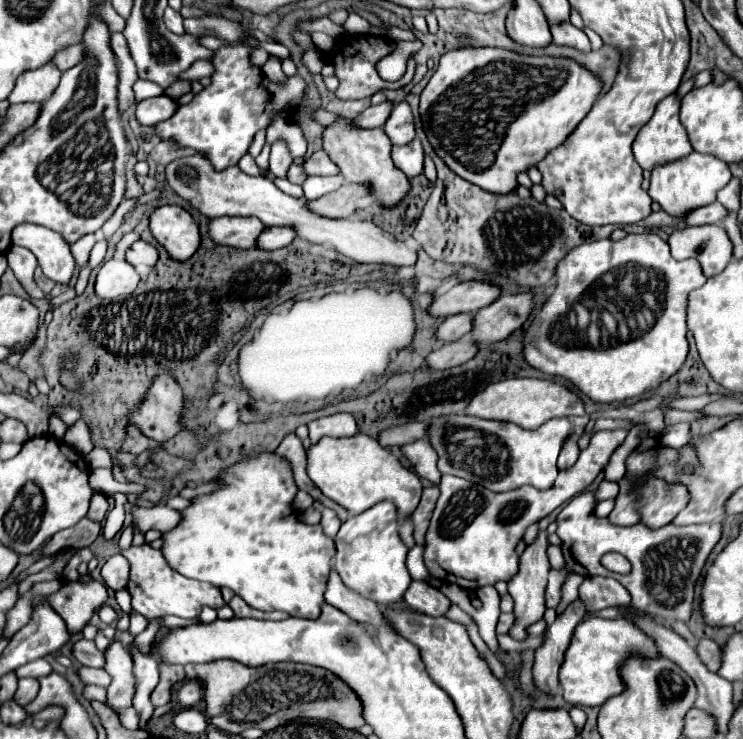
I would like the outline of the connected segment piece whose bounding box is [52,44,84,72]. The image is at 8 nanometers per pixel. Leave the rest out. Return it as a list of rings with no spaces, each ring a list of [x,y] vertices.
[[[76,44],[76,46],[70,46],[70,48],[56,52],[56,58],[52,58],[52,62],[58,64],[60,72],[64,72],[64,70],[76,66],[82,60],[82,56],[84,56],[84,50],[82,50],[80,44]]]

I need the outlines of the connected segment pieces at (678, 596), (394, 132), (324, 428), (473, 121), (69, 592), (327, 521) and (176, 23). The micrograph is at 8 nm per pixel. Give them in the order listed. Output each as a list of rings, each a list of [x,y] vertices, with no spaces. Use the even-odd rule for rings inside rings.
[[[584,492],[576,498],[572,498],[562,512],[556,518],[558,530],[556,534],[562,540],[562,552],[564,552],[564,560],[566,560],[566,568],[564,570],[550,570],[548,576],[548,588],[546,588],[546,606],[548,608],[556,608],[560,602],[560,586],[566,578],[566,572],[580,572],[584,576],[610,576],[616,578],[632,596],[632,606],[648,612],[656,618],[666,618],[666,620],[684,620],[688,622],[690,612],[692,612],[692,602],[694,602],[694,584],[706,564],[708,554],[712,552],[712,548],[718,544],[720,536],[722,536],[722,524],[714,522],[714,532],[698,532],[698,536],[690,536],[690,532],[664,532],[662,530],[650,530],[644,524],[634,524],[634,526],[614,526],[608,520],[596,518],[594,516],[594,494],[592,492]],[[606,552],[618,552],[622,556],[626,556],[632,564],[632,570],[628,574],[612,574],[610,570],[606,570],[600,564],[600,558]]]
[[[406,102],[396,104],[382,128],[394,146],[410,144],[410,140],[414,138],[414,122],[412,122],[410,106]]]
[[[332,414],[332,416],[312,420],[308,424],[308,430],[310,430],[310,442],[316,444],[324,436],[332,436],[332,438],[354,436],[356,422],[354,422],[354,416],[350,414]]]
[[[466,46],[466,48],[460,48],[460,50],[446,52],[440,58],[438,70],[432,74],[432,78],[428,80],[426,88],[420,94],[420,108],[418,108],[418,112],[420,112],[422,128],[424,128],[430,144],[432,144],[432,148],[444,160],[444,164],[448,164],[448,168],[452,168],[452,172],[460,174],[470,184],[476,184],[476,186],[484,188],[486,192],[508,194],[508,192],[516,190],[516,186],[518,186],[516,178],[518,178],[520,172],[528,172],[530,168],[534,168],[540,160],[544,160],[544,156],[552,148],[558,148],[574,132],[574,128],[580,124],[580,120],[590,112],[590,108],[596,102],[598,94],[600,94],[598,78],[592,72],[584,70],[582,66],[578,66],[576,62],[572,62],[572,60],[564,60],[564,58],[562,60],[560,58],[534,58],[534,56],[520,56],[520,54],[514,54],[514,52],[508,52],[508,50],[500,50],[500,48],[472,48],[472,46]]]
[[[96,580],[88,584],[68,582],[58,592],[50,596],[38,596],[34,598],[34,602],[40,598],[48,600],[50,606],[64,618],[68,632],[80,632],[88,624],[94,610],[100,608],[102,602],[108,598],[108,592],[106,586]]]
[[[324,508],[324,510],[322,510],[320,526],[322,526],[322,530],[324,530],[324,534],[326,534],[326,536],[334,538],[334,536],[336,536],[336,532],[338,532],[338,528],[340,528],[340,520],[336,518],[336,514],[334,514],[330,508]]]
[[[170,6],[166,8],[166,12],[164,12],[164,24],[166,24],[166,28],[170,30],[170,32],[174,32],[174,34],[184,34],[184,28],[182,28],[182,16],[176,12],[176,10],[172,10]]]

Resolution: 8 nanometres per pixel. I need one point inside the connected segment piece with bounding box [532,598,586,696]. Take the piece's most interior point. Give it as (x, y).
(557, 637)

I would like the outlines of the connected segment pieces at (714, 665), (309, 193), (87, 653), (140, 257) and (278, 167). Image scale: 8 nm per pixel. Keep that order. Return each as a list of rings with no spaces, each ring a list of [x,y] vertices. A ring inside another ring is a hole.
[[[702,638],[700,642],[698,642],[698,646],[696,646],[696,652],[698,652],[698,656],[700,656],[700,660],[702,660],[702,664],[712,672],[716,672],[718,668],[720,668],[720,646],[714,642],[714,640],[708,640],[708,638]],[[700,644],[706,644],[704,648],[698,648]]]
[[[338,174],[338,176],[310,176],[304,184],[302,184],[302,190],[304,190],[304,198],[308,200],[314,200],[314,198],[320,198],[328,192],[332,192],[334,188],[340,188],[344,182],[344,178]]]
[[[80,638],[80,640],[72,646],[72,656],[74,656],[82,666],[94,666],[94,668],[102,668],[102,666],[104,666],[104,654],[96,648],[96,644],[94,644],[92,640]]]
[[[138,240],[130,246],[130,250],[126,252],[126,260],[134,266],[134,268],[140,268],[140,266],[154,266],[156,260],[158,260],[158,250],[144,242],[144,240]]]
[[[276,142],[272,146],[270,154],[270,172],[276,178],[288,178],[288,168],[292,166],[292,156],[288,154],[288,148],[284,142]]]

